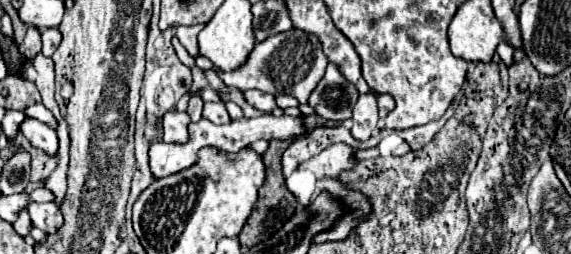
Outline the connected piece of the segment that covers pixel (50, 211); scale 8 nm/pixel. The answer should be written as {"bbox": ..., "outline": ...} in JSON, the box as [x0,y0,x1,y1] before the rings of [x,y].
{"bbox":[28,202,64,234],"outline":[[[32,202],[28,206],[28,214],[30,214],[32,224],[46,234],[54,234],[64,224],[64,218],[60,214],[58,204],[50,204],[50,202],[48,204],[36,204],[36,202]]]}

